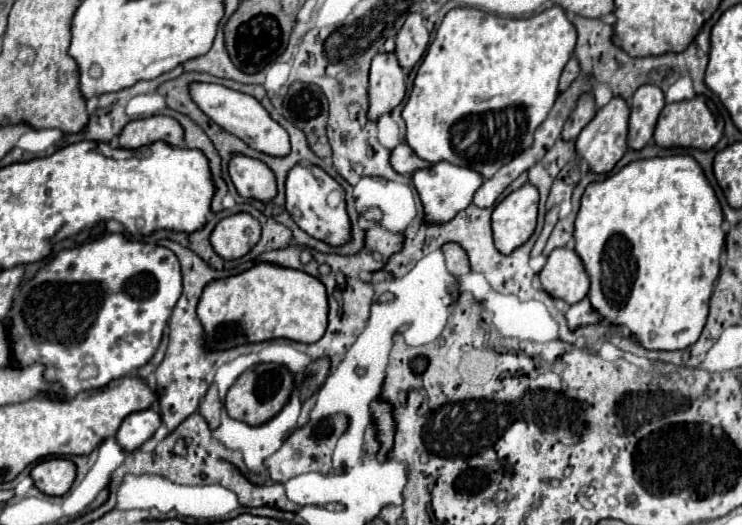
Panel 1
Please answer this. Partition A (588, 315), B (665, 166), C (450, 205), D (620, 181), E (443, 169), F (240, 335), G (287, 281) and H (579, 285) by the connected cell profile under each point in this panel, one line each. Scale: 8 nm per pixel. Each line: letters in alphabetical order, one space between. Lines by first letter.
A
B D
C E
F G
H

